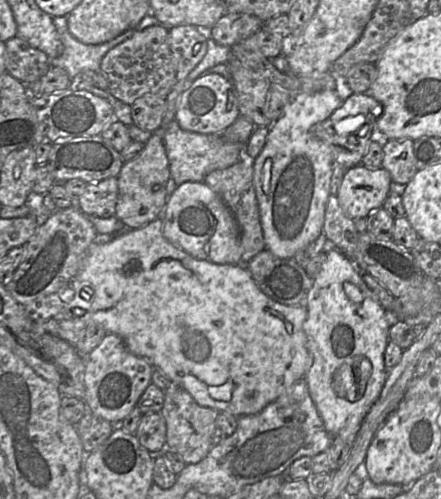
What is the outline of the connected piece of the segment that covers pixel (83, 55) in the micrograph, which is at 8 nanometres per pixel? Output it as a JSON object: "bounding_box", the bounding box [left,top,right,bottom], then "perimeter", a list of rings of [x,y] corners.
{"bounding_box":[51,16,136,79],"perimeter":[[[55,16],[52,19],[64,48],[59,57],[51,60],[52,66],[63,68],[71,79],[80,75],[83,71],[101,71],[101,61],[105,54],[130,38],[136,31],[135,29],[127,30],[116,38],[102,44],[85,44],[70,33],[66,16]]]}

